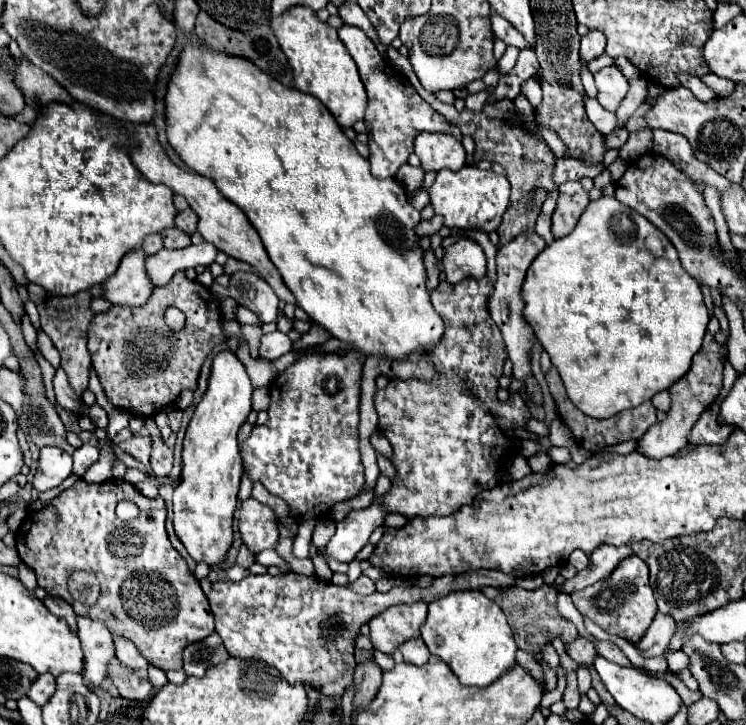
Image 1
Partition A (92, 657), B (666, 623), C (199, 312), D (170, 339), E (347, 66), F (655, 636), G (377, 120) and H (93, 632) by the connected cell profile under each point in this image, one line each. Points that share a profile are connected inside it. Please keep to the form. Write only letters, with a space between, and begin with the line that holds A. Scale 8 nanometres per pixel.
A H
B F
C D
E
G

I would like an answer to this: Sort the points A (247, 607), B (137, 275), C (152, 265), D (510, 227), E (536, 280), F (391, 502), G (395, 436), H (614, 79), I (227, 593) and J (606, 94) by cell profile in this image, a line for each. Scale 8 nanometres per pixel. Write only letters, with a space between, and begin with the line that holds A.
A I
B
C
D
E
F G
H J

